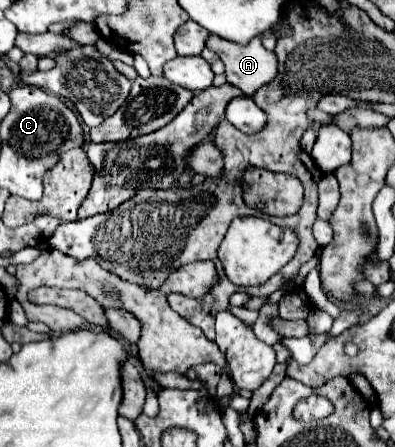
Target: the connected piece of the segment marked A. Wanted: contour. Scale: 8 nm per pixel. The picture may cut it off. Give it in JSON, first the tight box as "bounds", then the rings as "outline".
{"bounds":[206,35,278,97],"outline":[[[208,35],[206,47],[210,47],[210,51],[214,51],[226,65],[226,81],[248,97],[264,83],[270,83],[278,71],[276,55],[264,49],[258,37],[248,45],[238,45],[218,35]]]}

